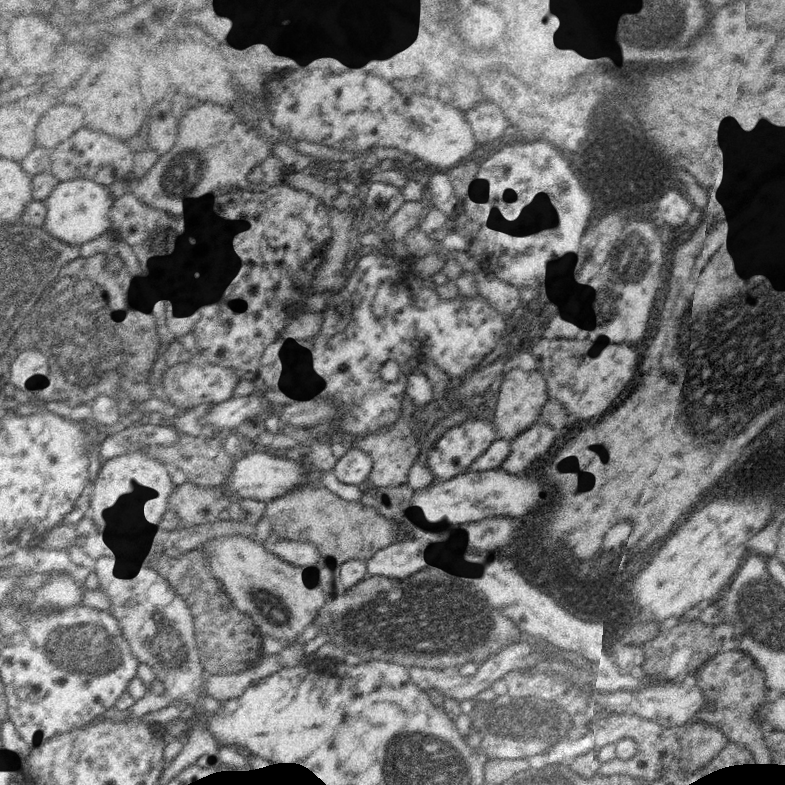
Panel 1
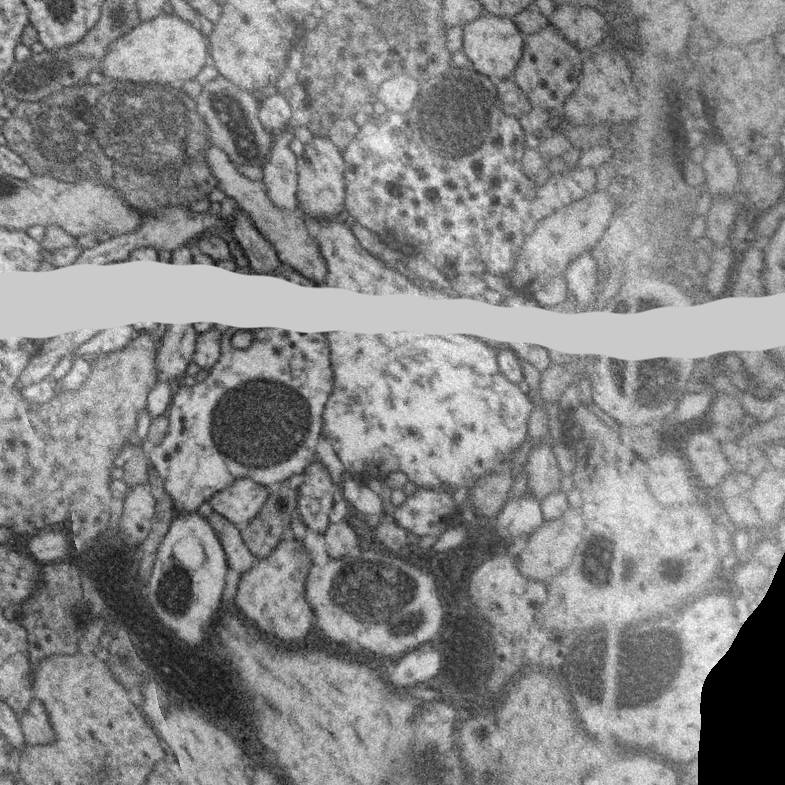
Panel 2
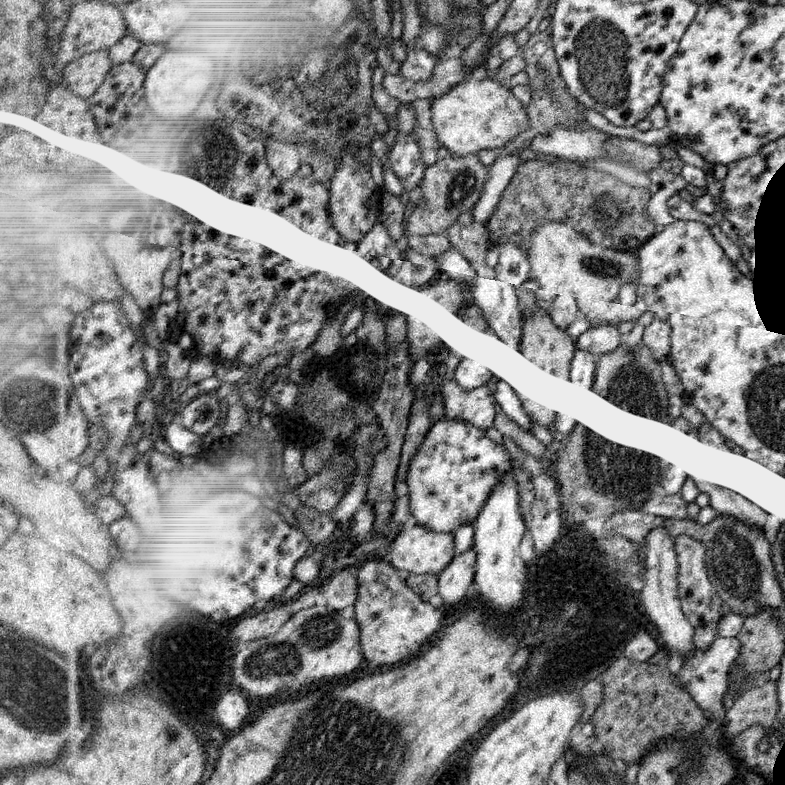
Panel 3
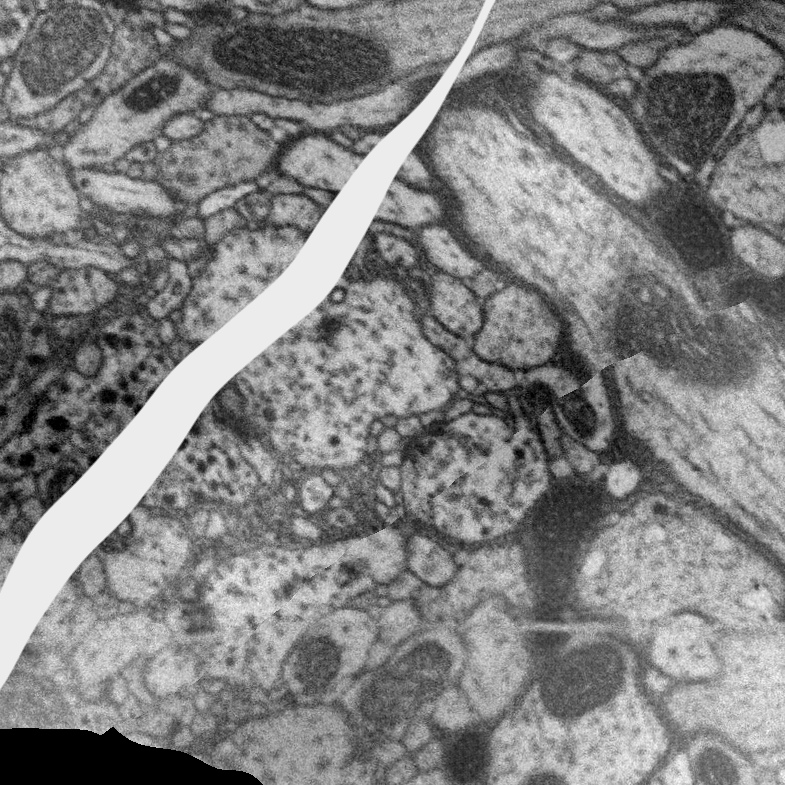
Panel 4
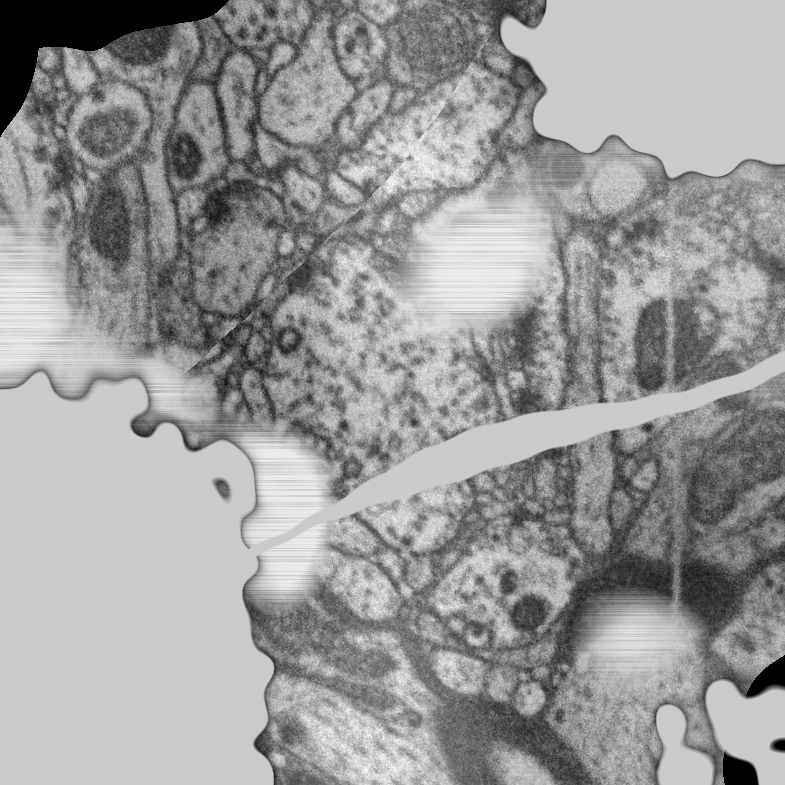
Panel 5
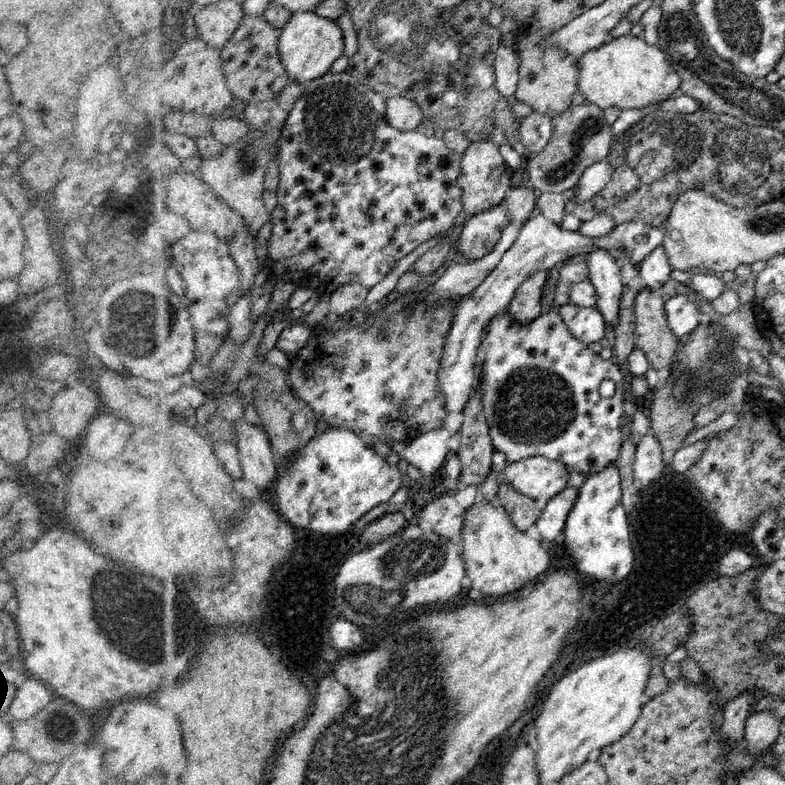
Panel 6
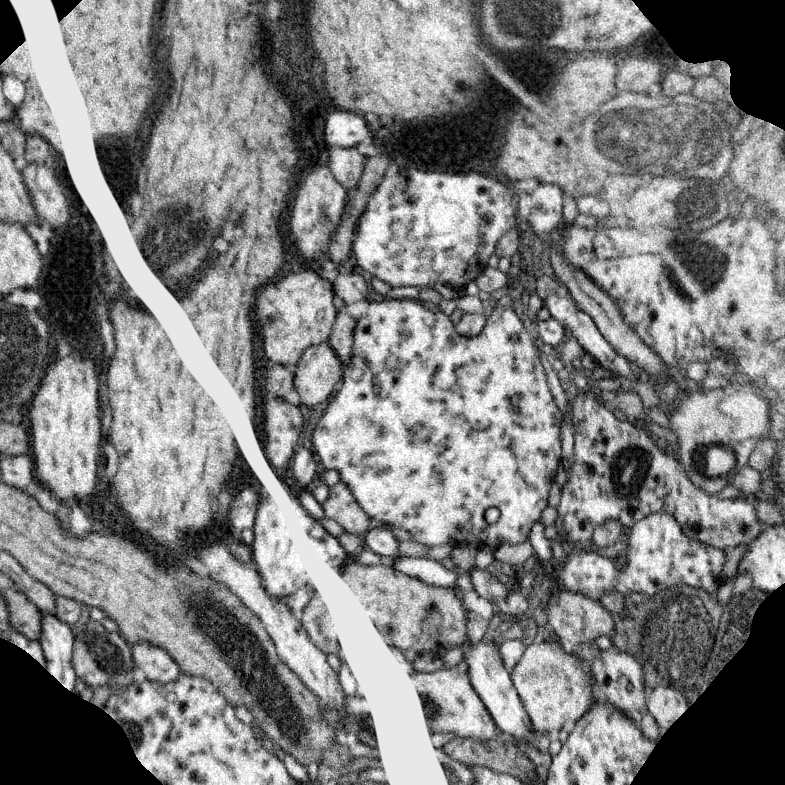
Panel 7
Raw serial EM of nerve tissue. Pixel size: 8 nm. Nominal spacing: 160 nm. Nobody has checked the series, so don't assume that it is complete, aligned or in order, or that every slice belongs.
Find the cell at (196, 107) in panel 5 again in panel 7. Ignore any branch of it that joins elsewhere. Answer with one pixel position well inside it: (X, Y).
(444, 701)

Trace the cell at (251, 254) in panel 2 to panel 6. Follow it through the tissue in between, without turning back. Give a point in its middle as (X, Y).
(527, 304)

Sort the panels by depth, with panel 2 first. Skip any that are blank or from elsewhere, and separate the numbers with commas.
2, 6, 3, 1, 4, 7, 5

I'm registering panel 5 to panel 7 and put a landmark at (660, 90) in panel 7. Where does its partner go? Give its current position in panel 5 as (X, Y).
(772, 506)

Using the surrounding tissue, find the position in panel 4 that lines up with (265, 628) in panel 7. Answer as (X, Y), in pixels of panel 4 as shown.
(265, 87)

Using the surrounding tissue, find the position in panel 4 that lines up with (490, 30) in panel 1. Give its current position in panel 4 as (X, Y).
(446, 653)

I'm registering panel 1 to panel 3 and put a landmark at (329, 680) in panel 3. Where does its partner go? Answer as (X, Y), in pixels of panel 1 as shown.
(655, 313)

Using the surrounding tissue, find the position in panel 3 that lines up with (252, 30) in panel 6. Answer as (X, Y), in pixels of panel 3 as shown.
(121, 83)

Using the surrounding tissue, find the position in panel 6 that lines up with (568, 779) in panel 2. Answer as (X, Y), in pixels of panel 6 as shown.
(206, 756)

